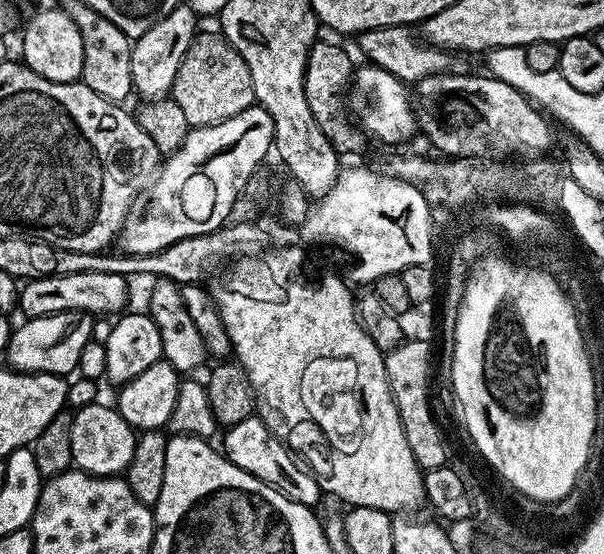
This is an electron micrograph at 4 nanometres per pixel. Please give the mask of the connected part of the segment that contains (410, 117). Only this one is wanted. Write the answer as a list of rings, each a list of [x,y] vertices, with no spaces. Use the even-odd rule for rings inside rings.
[[[368,63],[366,67],[354,69],[353,79],[345,96],[345,104],[354,123],[368,137],[376,136],[383,144],[403,144],[406,140],[413,139],[415,132],[417,136],[417,109],[411,105],[408,85],[389,70],[372,63]]]

